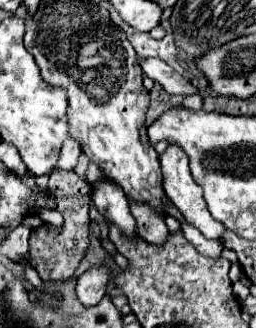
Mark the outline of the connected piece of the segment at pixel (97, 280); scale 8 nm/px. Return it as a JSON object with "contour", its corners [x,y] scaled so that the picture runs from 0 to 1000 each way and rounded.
{"contour":[[[348,820],[301,851],[301,912],[324,936],[371,936],[418,899],[418,820]]]}

